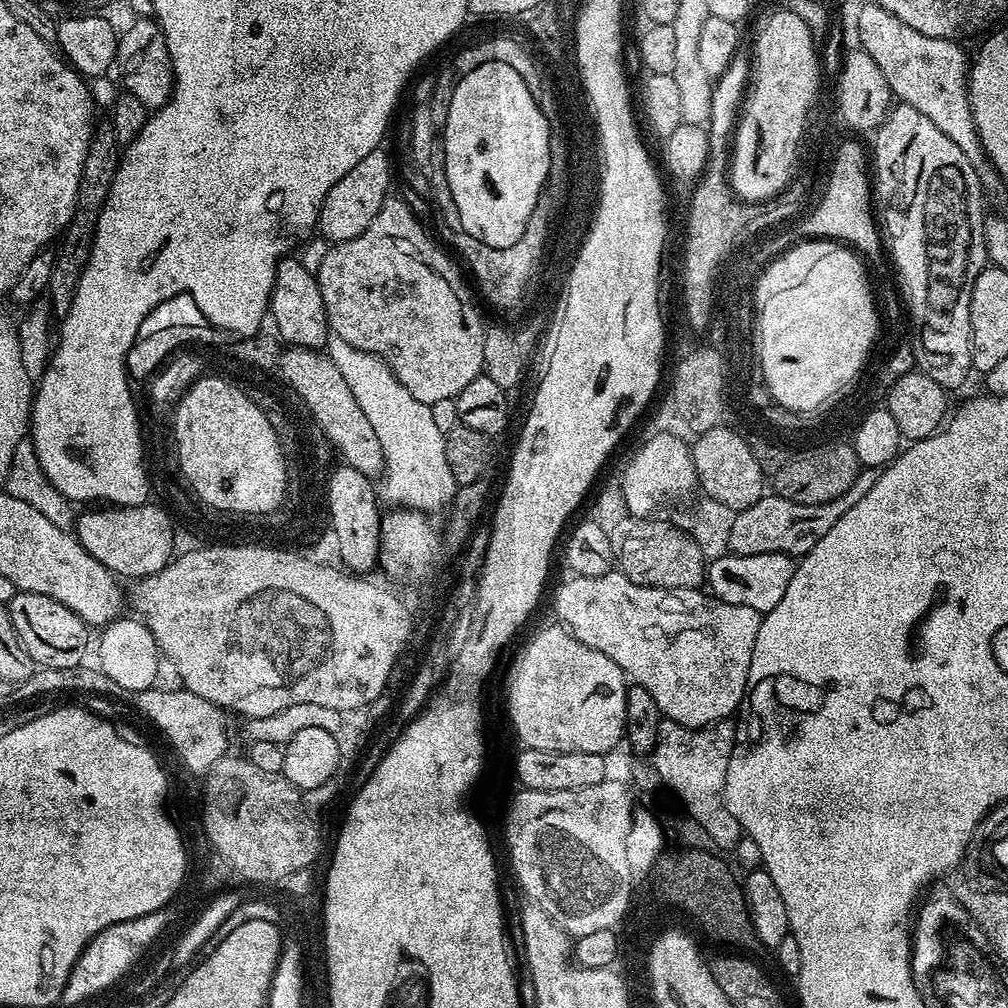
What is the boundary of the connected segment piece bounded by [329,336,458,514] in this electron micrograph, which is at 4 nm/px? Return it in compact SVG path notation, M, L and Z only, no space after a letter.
M337 336L331 337L329 350L331 357L340 365L342 379L349 384L354 398L358 398L362 414L366 414L370 426L374 426L378 442L382 442L383 499L388 499L392 506L403 506L425 514L433 514L439 508L447 509L458 485L454 474L450 474L450 462L446 462L446 433L438 430L429 405L418 402L418 398L414 398L414 394L398 382L386 361L373 352L358 350Z

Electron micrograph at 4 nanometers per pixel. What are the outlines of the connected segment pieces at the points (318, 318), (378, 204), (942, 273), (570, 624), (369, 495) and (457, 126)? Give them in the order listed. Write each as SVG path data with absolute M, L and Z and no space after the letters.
M295 255L285 256L276 267L276 277L272 283L270 320L276 336L288 346L315 348L330 332L326 306L322 302L322 290L316 281L316 274L306 270L306 266L302 266Z
M384 150L366 154L366 158L362 158L354 170L350 170L350 174L338 178L338 182L330 186L330 194L326 194L320 207L319 235L329 242L358 238L358 234L362 234L362 230L374 222L378 210L382 210L382 202L390 195L388 187L391 184L392 164Z
M897 103L888 113L888 119L875 129L876 136L876 156L874 152L874 204L878 209L879 219L882 221L882 232L886 237L886 248L890 253L892 251L892 260L896 263L896 272L900 275L900 284L904 287L904 300L908 303L908 312L912 315L912 328L916 331L914 337L915 363L919 371L925 372L934 382L938 382L945 390L960 388L968 380L968 372L973 371L972 367L972 331L970 330L970 294L974 290L974 282L978 278L980 271L989 263L986 242L984 241L984 218L986 209L984 209L985 197L982 195L980 186L980 175L976 168L966 158L962 150L958 150L955 142L950 142L926 114L919 110L914 110L914 106L909 104Z
M611 570L602 574L601 577L573 575L571 579L566 581L556 592L556 616L560 619L557 621L567 628L574 638L578 638L578 642L590 646L590 650L598 650L598 654L606 654L610 663L615 664L617 669L633 685L645 687L647 693L657 703L657 708L664 720L673 720L676 724L681 724L687 728L706 728L709 724L716 724L720 720L729 719L741 707L748 690L750 658L754 650L754 638L758 638L758 626L762 619L762 613L758 610L750 610L750 606L738 606L730 602L722 602L700 588L648 588L646 585L636 585L619 570Z
M341 463L339 467L333 467L328 473L326 516L330 526L332 522L332 532L336 535L339 563L349 573L368 574L372 567L377 567L380 559L381 501L377 489L376 492L372 489L373 481L366 474L354 470L349 464Z
M486 62L485 65L478 66L476 70L461 77L450 98L449 113L446 114L445 124L442 129L442 141L445 150L445 172L449 180L450 194L453 195L454 205L457 206L457 214L460 219L460 227L464 232L468 231L473 236L472 240L479 242L486 248L505 248L514 246L518 238L522 238L523 231L526 230L527 220L530 218L531 211L534 210L538 202L540 191L543 190L547 180L548 167L551 164L551 152L553 145L548 144L548 129L550 123L543 116L543 110L538 105L538 100L532 96L530 90L526 88L526 83L522 82L522 77L506 66L503 62Z

